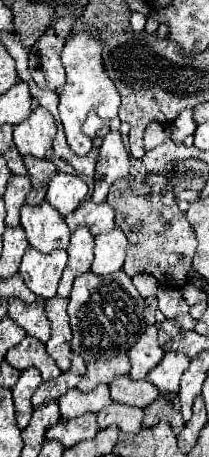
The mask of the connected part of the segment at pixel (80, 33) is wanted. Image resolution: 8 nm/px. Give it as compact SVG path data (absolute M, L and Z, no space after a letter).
M81 18L75 20L71 34L65 40L63 54L61 54L63 66L67 70L67 82L59 90L59 116L61 116L63 128L65 128L67 144L79 156L85 156L93 148L93 140L81 132L81 126L83 126L87 114L95 112L99 118L111 120L117 116L117 110L121 106L121 96L117 92L117 88L113 86L113 80L105 74L101 50L103 50L103 46L101 46L101 40L97 38L97 34L93 34L93 30L89 30L89 26L85 26L81 22Z

